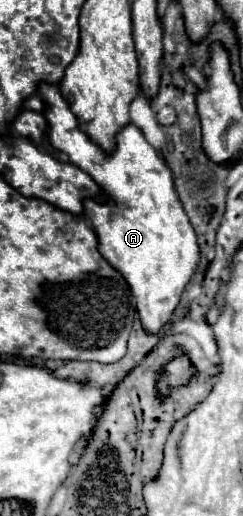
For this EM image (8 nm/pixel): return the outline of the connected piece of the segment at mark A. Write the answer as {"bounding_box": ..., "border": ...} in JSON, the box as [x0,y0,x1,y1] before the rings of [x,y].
{"bounding_box":[39,84,201,334],"border":[[[41,84],[39,94],[47,104],[43,114],[49,122],[51,144],[65,152],[69,160],[85,170],[109,196],[107,204],[85,200],[85,218],[97,234],[97,248],[103,258],[119,270],[131,286],[145,332],[157,334],[171,320],[201,260],[197,236],[177,198],[171,170],[135,124],[127,124],[125,130],[117,134],[117,150],[105,154],[77,128],[77,118],[57,86]]]}

